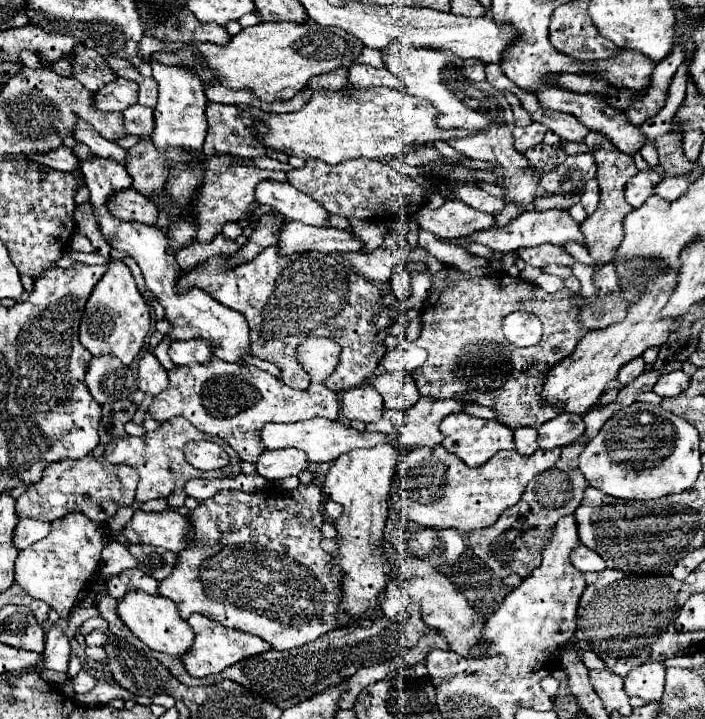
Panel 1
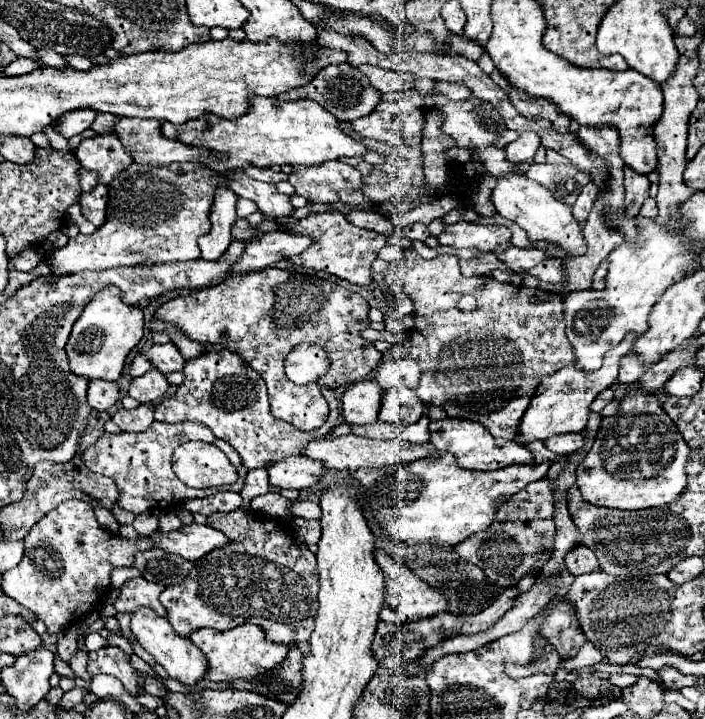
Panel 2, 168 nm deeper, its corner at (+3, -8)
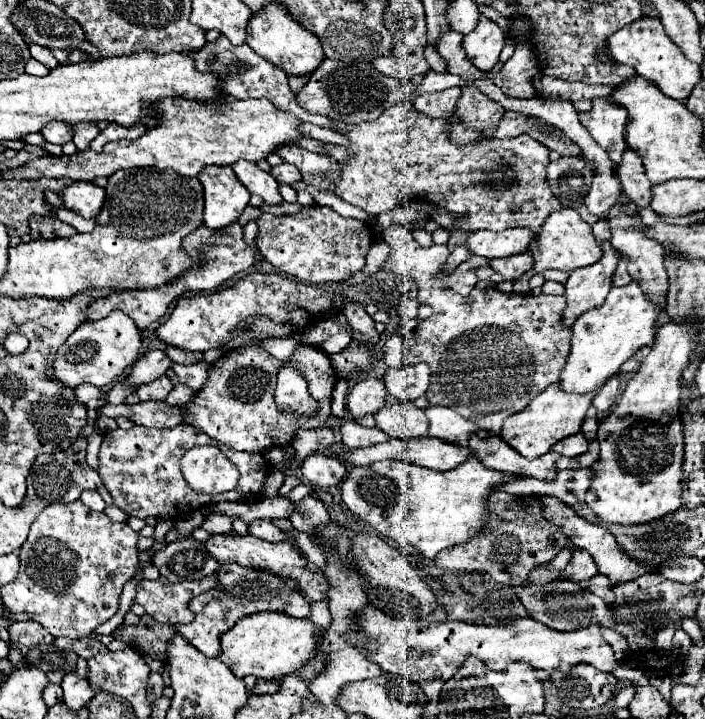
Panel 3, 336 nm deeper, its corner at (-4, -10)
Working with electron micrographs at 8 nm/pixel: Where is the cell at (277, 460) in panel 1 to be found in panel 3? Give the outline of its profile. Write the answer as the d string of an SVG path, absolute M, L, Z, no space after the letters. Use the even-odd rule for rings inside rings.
M311 454L301 464L303 478L307 482L311 482L313 486L317 486L317 488L337 486L343 480L345 472L347 472L347 468L341 460L321 456L321 454Z

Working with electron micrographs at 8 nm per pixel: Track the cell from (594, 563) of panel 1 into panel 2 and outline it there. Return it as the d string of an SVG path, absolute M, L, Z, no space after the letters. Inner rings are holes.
M576 546L574 550L570 550L566 554L566 568L572 576L580 576L580 574L590 574L590 572L598 572L598 560L594 556L594 552L588 546Z

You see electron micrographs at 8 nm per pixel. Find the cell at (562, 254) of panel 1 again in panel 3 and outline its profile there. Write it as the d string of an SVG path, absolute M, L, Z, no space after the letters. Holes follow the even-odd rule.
M529 252L523 254L515 254L515 256L507 256L507 258L495 258L491 260L491 268L505 276L505 278L513 278L521 272L527 272L533 266L533 256Z

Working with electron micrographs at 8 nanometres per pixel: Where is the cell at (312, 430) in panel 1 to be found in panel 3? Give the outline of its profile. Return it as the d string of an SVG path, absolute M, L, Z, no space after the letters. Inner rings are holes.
M429 436L423 438L411 438L411 440L401 440L401 438L389 438L383 444L377 446L369 446L369 448L357 448L357 450L347 450L345 452L345 460L351 466L369 466L373 462L381 462L381 460L405 460L411 464L419 464L419 466L427 466L433 470L451 470L455 468L459 462L463 462L465 458L471 456L469 448L461 448L449 442L441 442Z

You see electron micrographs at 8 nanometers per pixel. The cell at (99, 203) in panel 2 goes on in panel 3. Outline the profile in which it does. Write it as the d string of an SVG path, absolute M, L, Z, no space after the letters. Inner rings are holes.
M73 182L61 194L65 206L83 218L95 218L105 202L105 188L91 182Z

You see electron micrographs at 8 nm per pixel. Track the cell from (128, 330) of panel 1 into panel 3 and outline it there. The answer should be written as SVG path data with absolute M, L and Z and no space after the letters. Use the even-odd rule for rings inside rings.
M119 310L111 312L101 320L83 322L57 352L57 360L53 364L55 378L67 386L79 386L87 382L101 388L115 384L119 376L139 358L141 344L143 344L141 330L137 330L133 318L129 318Z

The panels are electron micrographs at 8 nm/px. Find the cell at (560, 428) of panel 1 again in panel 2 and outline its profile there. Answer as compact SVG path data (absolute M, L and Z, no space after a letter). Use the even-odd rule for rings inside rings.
M558 434L558 436L550 436L550 440L544 440L544 444L550 452L566 456L580 450L584 446L584 438L582 434Z

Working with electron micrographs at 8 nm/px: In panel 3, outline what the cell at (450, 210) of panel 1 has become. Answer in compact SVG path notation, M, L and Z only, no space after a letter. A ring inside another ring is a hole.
M511 228L503 232L477 230L467 234L467 248L485 258L505 258L513 254L521 254L535 240L535 234L529 228Z

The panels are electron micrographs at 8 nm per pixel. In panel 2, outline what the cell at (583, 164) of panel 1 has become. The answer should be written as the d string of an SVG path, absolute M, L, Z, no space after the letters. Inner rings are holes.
M532 164L526 176L546 186L554 194L554 198L568 206L574 204L582 186L588 184L588 178L582 172L578 172L572 164Z

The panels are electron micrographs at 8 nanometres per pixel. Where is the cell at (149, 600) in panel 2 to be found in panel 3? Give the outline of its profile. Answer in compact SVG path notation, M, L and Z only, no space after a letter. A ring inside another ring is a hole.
M207 576L203 578L201 582L179 582L179 584L171 584L167 580L141 580L137 584L137 596L135 596L135 602L141 604L145 608L145 612L149 616L153 616L157 622L163 622L163 624L171 624L171 626L177 626L177 624L189 624L193 620L193 614L187 610L187 602L195 596L199 596L201 592L207 592L211 590L213 586L217 584L215 576Z

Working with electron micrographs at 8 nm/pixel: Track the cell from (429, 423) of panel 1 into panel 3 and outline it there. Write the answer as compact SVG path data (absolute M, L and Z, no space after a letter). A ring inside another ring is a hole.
M343 420L341 422L341 436L343 436L343 444L347 448L365 448L365 446L381 444L389 438L383 430L365 428L355 420Z

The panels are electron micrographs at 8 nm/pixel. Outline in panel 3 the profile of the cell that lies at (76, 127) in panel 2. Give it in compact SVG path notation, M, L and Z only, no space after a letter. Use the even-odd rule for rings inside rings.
M53 122L41 130L47 142L51 144L67 144L73 140L73 128L75 126L65 126L65 122Z

